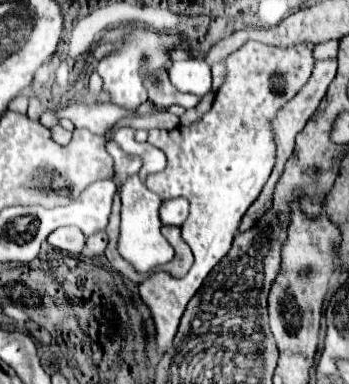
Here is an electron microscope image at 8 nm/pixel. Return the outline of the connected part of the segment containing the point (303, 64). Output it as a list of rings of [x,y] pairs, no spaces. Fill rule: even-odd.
[[[246,41],[236,53],[232,53],[226,59],[226,69],[228,69],[226,81],[216,91],[214,105],[202,119],[198,119],[192,125],[178,125],[172,131],[166,129],[148,131],[148,143],[166,153],[168,165],[164,171],[150,175],[146,179],[146,187],[162,199],[172,199],[172,197],[188,199],[190,215],[180,229],[182,229],[182,239],[188,243],[188,247],[194,253],[194,265],[182,279],[176,279],[166,271],[160,271],[138,285],[138,295],[146,303],[154,319],[156,345],[160,351],[166,351],[172,345],[172,339],[178,331],[178,323],[188,301],[200,289],[200,285],[204,283],[206,275],[214,269],[214,265],[230,251],[232,239],[238,233],[246,209],[256,201],[264,183],[268,181],[270,171],[274,167],[274,139],[272,139],[270,121],[278,113],[278,107],[284,107],[284,103],[288,103],[288,99],[292,99],[310,77],[310,71],[314,67],[312,49],[314,47],[310,47],[310,43],[298,47],[270,47],[258,41]]]

